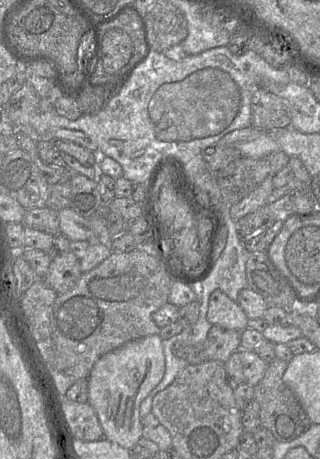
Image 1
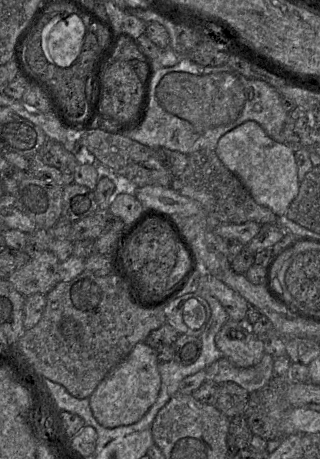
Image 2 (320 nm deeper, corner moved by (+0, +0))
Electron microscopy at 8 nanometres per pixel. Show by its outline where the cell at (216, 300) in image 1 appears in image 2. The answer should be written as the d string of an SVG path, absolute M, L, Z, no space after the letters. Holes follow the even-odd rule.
M231 319L217 333L215 343L222 356L240 368L258 364L265 353L263 338L255 335L245 322Z

